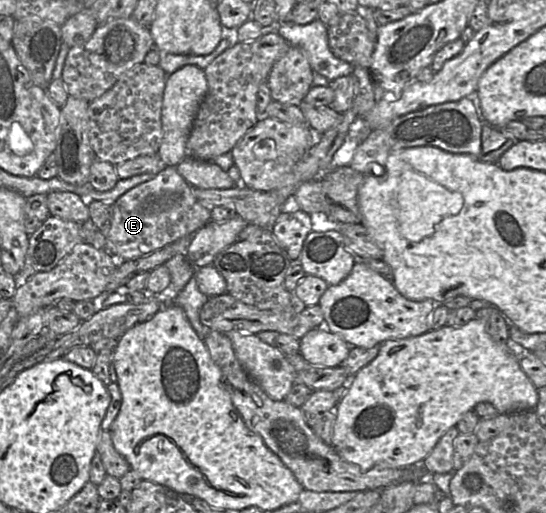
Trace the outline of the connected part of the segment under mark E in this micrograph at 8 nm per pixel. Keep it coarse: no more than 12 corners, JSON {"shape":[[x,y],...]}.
{"shape":[[176,167],[114,203],[106,250],[149,255],[211,221]]}

